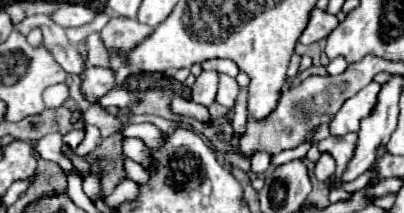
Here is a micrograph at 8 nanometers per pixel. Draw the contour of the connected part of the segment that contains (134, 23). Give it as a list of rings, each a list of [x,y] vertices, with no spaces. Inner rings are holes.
[[[113,16],[111,22],[101,30],[101,38],[107,44],[107,50],[111,56],[115,56],[121,50],[129,50],[143,42],[151,34],[151,26],[141,24],[135,18],[125,18],[125,16]]]

